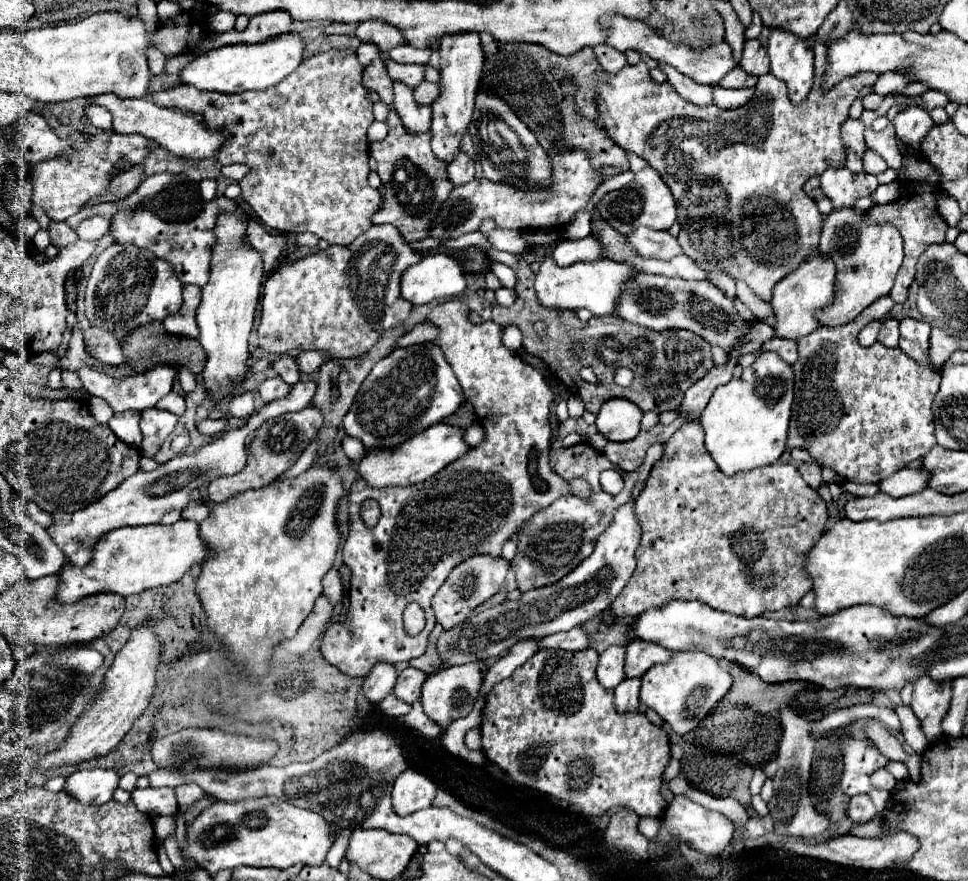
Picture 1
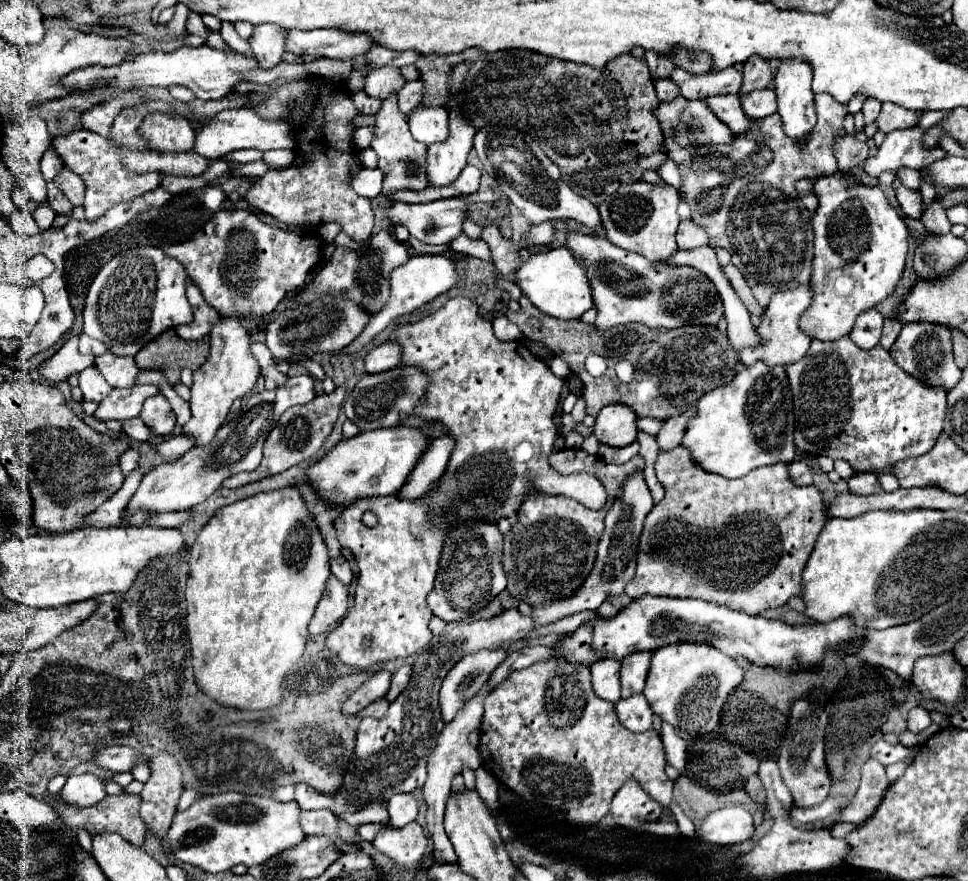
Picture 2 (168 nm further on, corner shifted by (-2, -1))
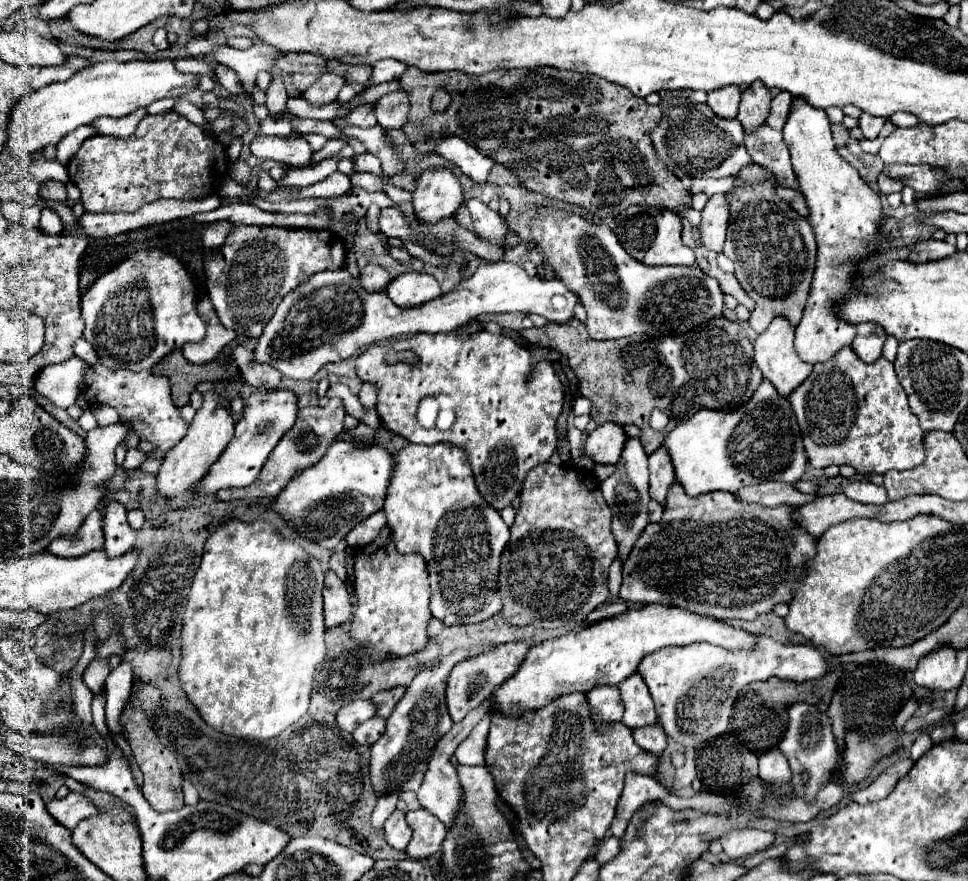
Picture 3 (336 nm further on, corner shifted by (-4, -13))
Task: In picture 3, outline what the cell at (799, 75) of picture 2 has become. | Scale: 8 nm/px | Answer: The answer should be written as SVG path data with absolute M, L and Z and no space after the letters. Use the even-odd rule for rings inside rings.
M796 96L782 132L792 154L792 166L800 190L810 208L810 224L818 244L814 280L794 342L798 356L804 362L816 364L830 360L842 346L852 344L856 326L840 318L838 304L854 290L854 278L866 256L866 246L870 242L880 242L880 238L890 240L890 232L884 230L882 196L860 178L856 168L840 158L824 110L810 108L806 100L798 100Z

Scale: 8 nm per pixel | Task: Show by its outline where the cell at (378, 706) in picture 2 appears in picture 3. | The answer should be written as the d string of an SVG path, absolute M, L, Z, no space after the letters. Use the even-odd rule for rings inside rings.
M374 716L374 718L370 718L368 722L360 724L360 726L352 732L352 736L354 736L354 740L358 740L358 744L370 746L372 742L376 742L376 740L384 734L384 728L386 728L386 720L380 718L380 716Z

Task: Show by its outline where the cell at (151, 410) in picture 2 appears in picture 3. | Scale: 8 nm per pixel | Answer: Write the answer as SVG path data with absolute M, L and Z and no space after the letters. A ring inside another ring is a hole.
M104 364L88 366L84 372L82 388L88 404L108 404L116 408L124 422L132 422L134 434L140 436L138 448L148 456L162 458L170 448L174 448L186 434L188 424L178 416L176 406L170 398L170 384L164 376L154 376L150 370L130 372L130 370L110 370Z

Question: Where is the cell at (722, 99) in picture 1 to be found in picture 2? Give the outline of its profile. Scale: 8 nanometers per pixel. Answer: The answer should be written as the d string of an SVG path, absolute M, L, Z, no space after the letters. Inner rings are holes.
M770 88L752 92L748 96L740 96L740 100L744 104L744 112L748 112L748 116L752 116L754 120L766 118L776 112L776 92Z

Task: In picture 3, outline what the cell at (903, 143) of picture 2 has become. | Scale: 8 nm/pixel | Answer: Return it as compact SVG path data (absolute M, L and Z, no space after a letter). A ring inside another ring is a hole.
M886 172L878 174L878 188L882 194L890 194L890 192L900 192L904 188L904 184L900 180L890 180L890 176L886 176Z

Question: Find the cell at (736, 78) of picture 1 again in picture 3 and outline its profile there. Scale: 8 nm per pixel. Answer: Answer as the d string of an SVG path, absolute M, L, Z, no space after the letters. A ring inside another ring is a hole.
M726 86L714 92L708 92L706 104L720 116L720 118L736 118L738 104L740 104L740 88Z

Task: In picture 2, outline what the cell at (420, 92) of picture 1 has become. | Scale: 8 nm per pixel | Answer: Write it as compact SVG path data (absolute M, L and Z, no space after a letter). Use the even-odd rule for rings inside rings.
M414 80L414 82L406 82L400 90L398 90L398 108L402 114L408 114L418 102L420 96L424 94L424 82Z

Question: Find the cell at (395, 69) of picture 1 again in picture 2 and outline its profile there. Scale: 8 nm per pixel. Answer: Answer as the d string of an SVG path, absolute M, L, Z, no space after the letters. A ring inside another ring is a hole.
M374 68L368 72L364 80L364 92L372 98L378 98L384 102L392 92L398 92L404 84L404 78L400 76L398 68Z

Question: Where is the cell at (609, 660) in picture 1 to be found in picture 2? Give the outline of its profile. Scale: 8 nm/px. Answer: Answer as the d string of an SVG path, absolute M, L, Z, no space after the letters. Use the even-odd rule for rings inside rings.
M606 658L596 664L592 664L592 686L596 696L608 700L608 702L618 702L620 700L620 668L618 660Z

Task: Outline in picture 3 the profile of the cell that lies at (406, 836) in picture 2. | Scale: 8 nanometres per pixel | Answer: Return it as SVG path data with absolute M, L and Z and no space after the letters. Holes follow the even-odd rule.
M410 810L406 812L408 824L414 830L412 840L406 848L406 856L412 860L424 860L430 856L436 856L442 850L442 840L446 838L444 824L432 816L428 810Z

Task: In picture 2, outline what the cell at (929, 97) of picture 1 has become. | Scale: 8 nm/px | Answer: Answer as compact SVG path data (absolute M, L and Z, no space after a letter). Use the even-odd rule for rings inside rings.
M882 104L882 112L878 116L878 130L888 134L898 128L912 128L916 126L922 112L908 112L908 108L900 108L896 104Z

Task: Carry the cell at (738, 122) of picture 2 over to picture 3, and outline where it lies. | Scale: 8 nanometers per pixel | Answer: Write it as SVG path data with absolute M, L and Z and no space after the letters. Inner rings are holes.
M762 126L758 128L758 132L744 130L744 140L752 160L774 172L774 176L778 176L778 184L798 188L798 180L792 170L790 152L782 138L782 132L772 130L770 126Z

